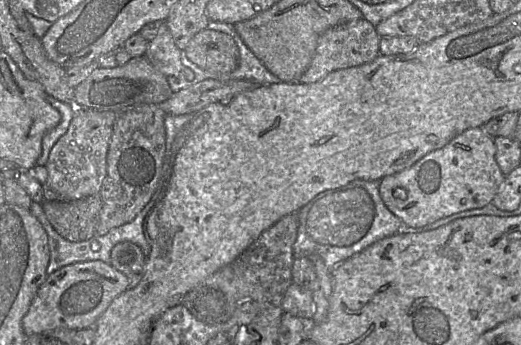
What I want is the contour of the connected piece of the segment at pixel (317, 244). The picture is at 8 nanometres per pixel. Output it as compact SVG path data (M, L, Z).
M354 180L342 188L318 195L295 214L298 229L293 244L294 258L318 255L328 269L402 228L402 221L386 207L380 196L379 181Z

